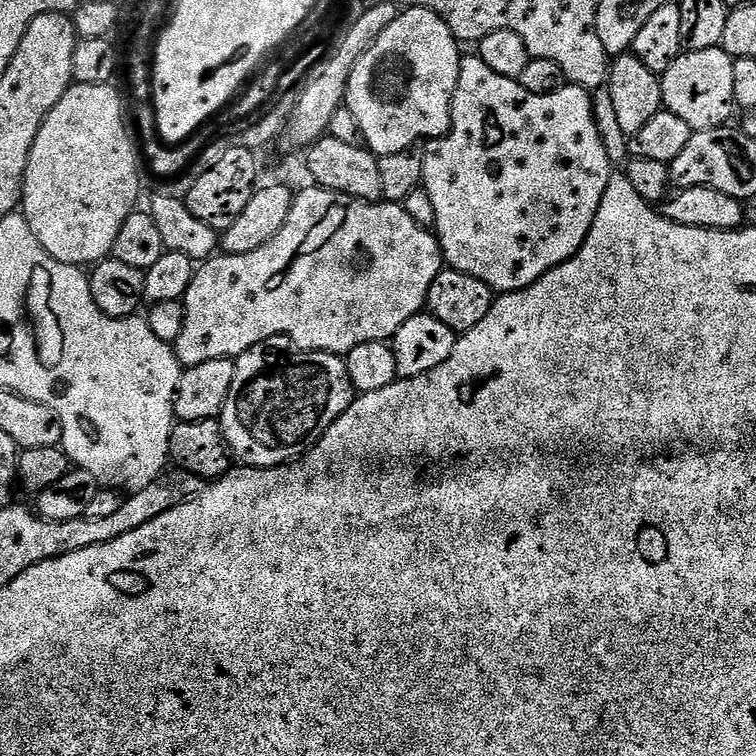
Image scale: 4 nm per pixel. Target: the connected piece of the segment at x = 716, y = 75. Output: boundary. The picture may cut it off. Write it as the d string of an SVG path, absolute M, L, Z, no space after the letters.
M717 46L693 52L681 51L679 58L660 76L663 107L678 114L693 132L723 128L732 112L737 111L734 98L734 58Z

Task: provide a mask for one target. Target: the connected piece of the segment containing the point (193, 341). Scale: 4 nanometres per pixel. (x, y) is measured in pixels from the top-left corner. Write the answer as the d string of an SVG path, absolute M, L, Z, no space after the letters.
M311 186L312 188L304 188L301 192L295 193L292 201L292 209L290 210L290 218L286 218L286 226L282 226L282 230L278 230L278 234L274 234L274 238L270 238L270 242L266 242L266 246L262 246L258 250L254 250L250 254L238 254L237 256L229 256L227 254L217 254L210 260L205 260L197 267L196 273L192 276L190 286L186 290L183 298L184 305L184 321L182 322L182 334L178 334L175 342L176 356L180 359L181 365L184 368L193 368L194 366L202 366L202 362L210 362L211 360L227 360L241 356L246 350L250 350L256 344L263 344L271 341L273 338L280 338L276 336L289 336L293 340L297 349L306 352L335 352L337 354L346 354L350 350L354 350L354 346L362 346L362 342L378 342L383 340L385 342L391 341L395 336L396 331L404 325L407 320L421 315L422 309L427 305L428 295L430 294L430 286L434 286L434 278L438 278L438 274L443 272L446 265L444 262L444 252L440 248L440 242L436 238L435 231L418 226L418 222L414 222L414 218L410 218L410 214L406 214L403 203L400 202L381 202L379 204L365 204L362 200L355 200L346 194L338 194L331 192L319 186Z

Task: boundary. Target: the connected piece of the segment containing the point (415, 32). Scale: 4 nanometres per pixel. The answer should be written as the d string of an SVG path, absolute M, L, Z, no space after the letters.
M405 7L394 22L390 22L390 26L378 34L370 50L358 58L350 70L344 103L358 121L358 130L362 130L364 135L363 143L376 157L415 149L419 140L427 142L447 136L452 128L452 99L458 86L462 59L460 48L461 41L456 39L448 23L439 14L425 8Z

